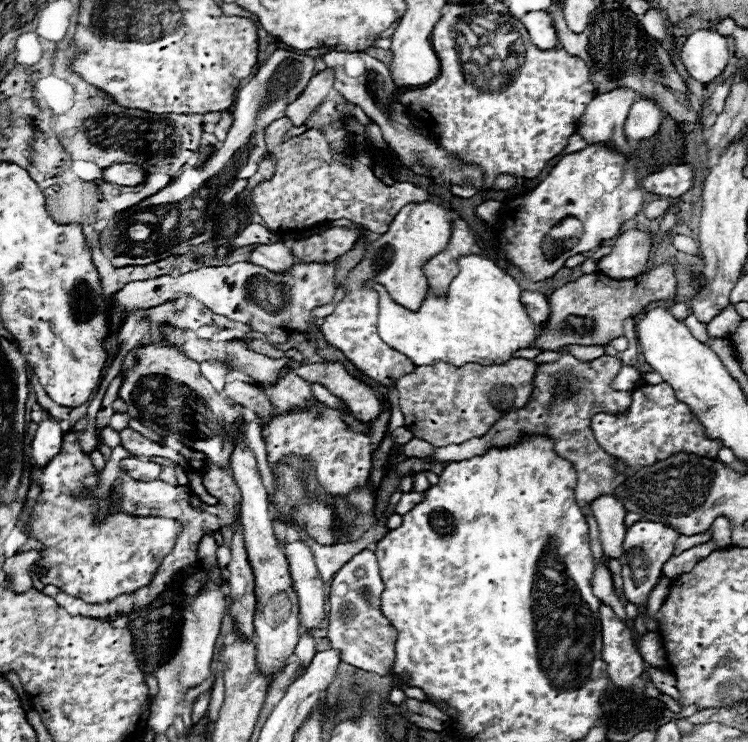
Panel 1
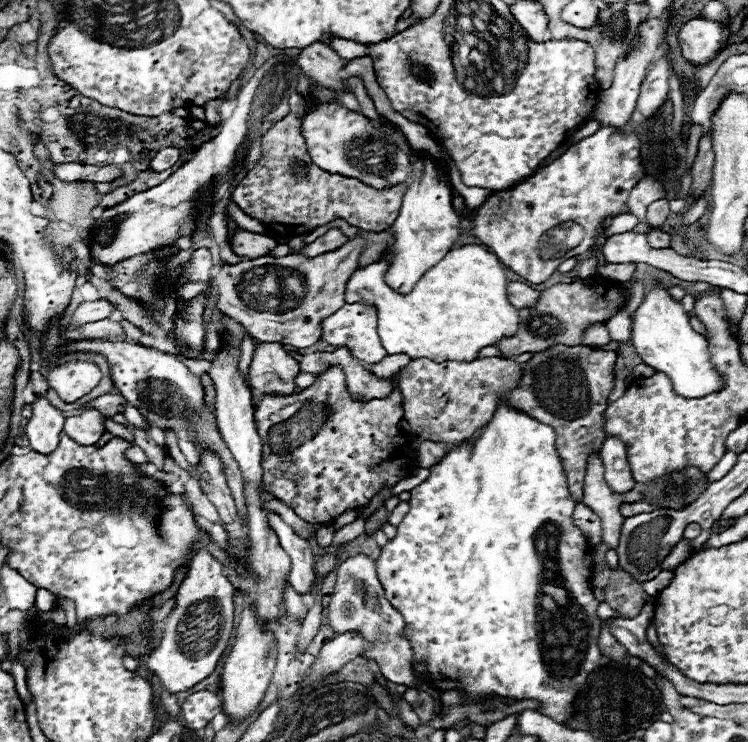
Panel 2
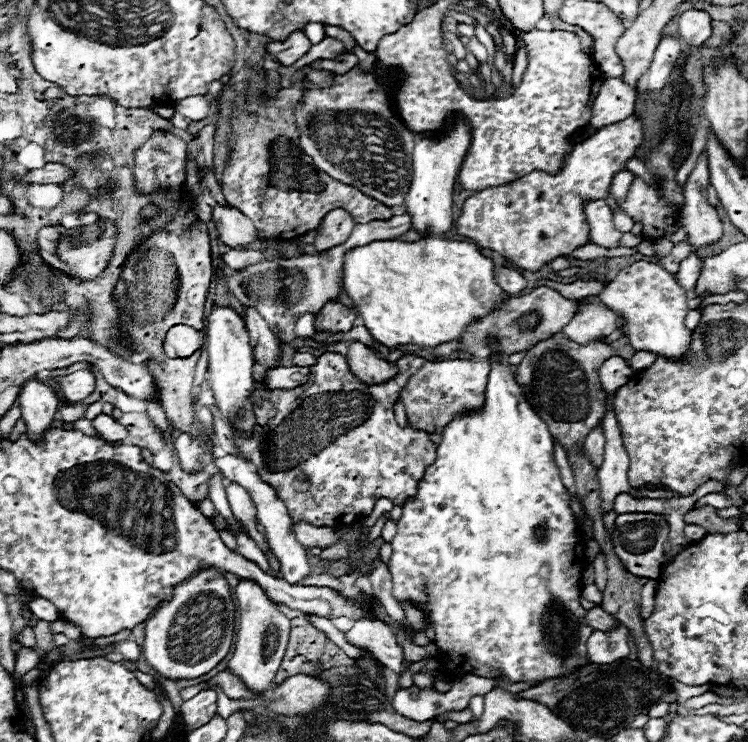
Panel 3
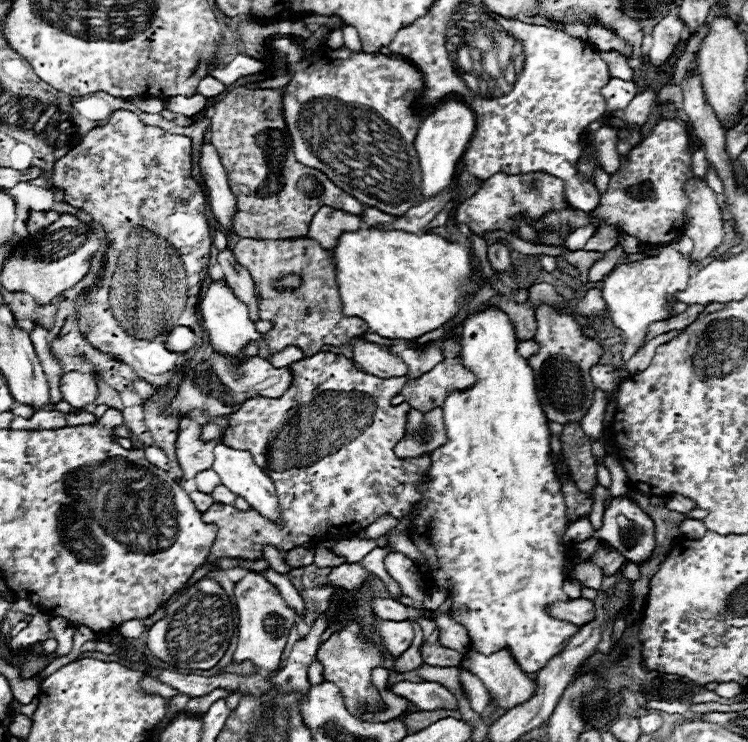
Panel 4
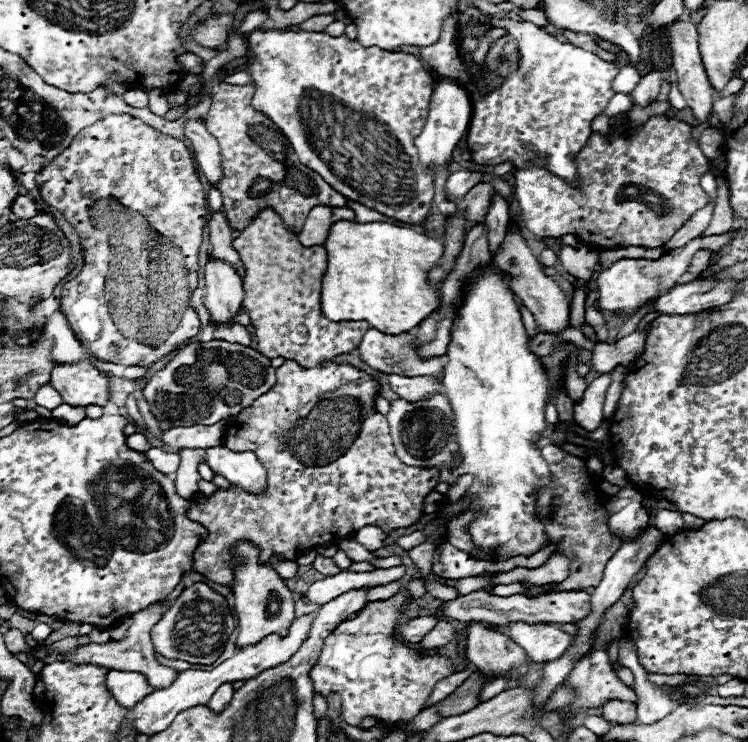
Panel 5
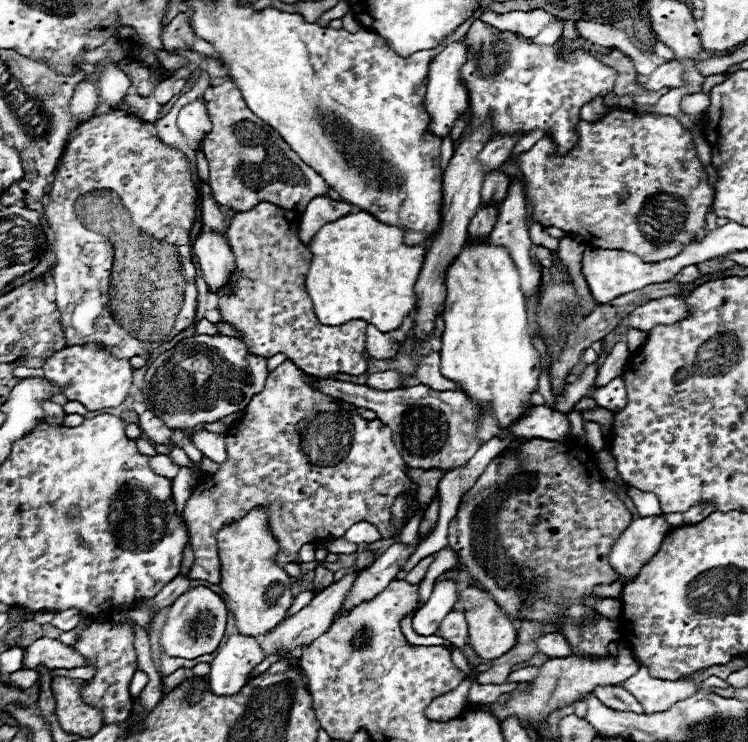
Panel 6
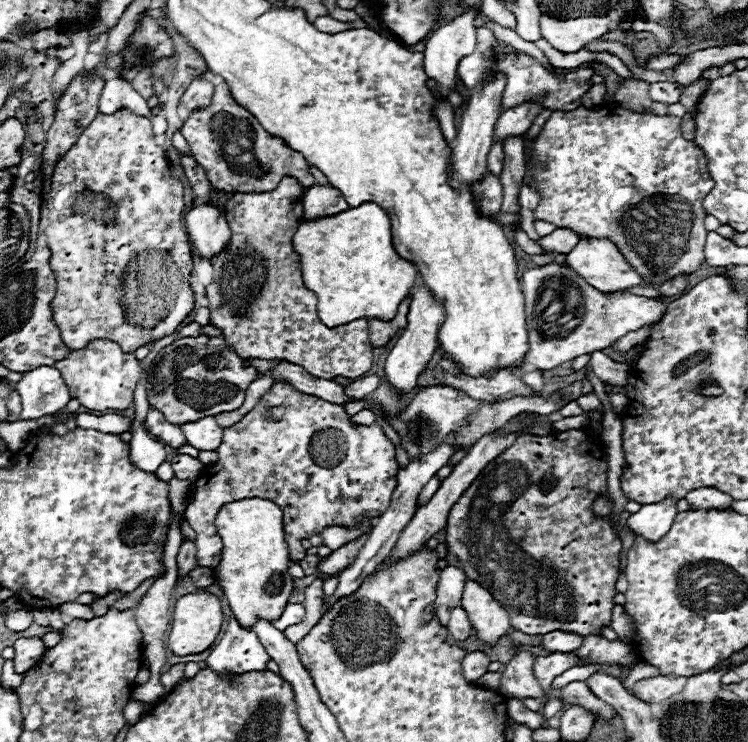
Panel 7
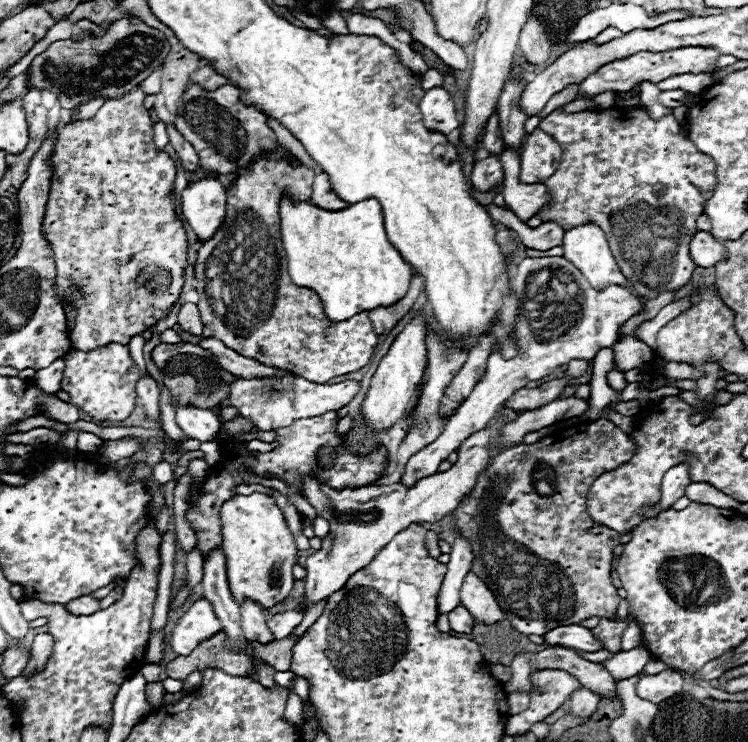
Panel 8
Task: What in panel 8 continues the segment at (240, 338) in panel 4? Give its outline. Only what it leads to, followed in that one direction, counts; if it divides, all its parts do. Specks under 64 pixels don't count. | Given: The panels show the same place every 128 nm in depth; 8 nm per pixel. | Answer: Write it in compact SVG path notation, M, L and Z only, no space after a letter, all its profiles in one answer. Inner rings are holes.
M216 176L190 182L182 190L182 216L198 238L208 240L224 222L226 192Z

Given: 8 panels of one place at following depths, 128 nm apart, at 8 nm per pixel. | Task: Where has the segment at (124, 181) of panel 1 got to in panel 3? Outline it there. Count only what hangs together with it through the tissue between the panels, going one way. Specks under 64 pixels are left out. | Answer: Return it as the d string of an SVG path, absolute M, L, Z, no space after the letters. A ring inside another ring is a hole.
M44 164L38 170L30 170L22 180L24 182L36 182L36 184L60 184L72 176L72 170L64 168L62 164Z

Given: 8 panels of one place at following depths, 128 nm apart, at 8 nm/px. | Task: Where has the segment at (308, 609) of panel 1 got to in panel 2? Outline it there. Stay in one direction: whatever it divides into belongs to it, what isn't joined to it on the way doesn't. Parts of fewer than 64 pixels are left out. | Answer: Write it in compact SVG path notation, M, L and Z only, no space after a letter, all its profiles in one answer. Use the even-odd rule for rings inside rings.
M268 514L268 522L270 528L274 530L274 534L280 540L280 546L286 550L288 558L290 558L290 574L288 574L288 582L294 586L296 592L304 594L310 590L312 582L314 582L314 554L310 548L308 540L302 540L300 536L294 534L294 530L278 516L278 514Z

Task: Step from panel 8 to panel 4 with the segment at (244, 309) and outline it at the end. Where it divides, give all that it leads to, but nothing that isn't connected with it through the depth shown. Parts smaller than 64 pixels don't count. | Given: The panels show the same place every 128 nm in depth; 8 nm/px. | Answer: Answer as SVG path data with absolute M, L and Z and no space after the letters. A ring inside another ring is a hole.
M240 238L232 252L236 260L250 270L250 276L256 282L258 318L272 322L272 330L264 334L270 356L286 346L298 346L306 356L314 356L324 346L348 346L352 340L368 332L366 322L356 316L348 318L342 314L332 252L324 250L316 240ZM286 274L298 274L302 278L302 286L292 292L278 292L272 288L272 282L284 278Z

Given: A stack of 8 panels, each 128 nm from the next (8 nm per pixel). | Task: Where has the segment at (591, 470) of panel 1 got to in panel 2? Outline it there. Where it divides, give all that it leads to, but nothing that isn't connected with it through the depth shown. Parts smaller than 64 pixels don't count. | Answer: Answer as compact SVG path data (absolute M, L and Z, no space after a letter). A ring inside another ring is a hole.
M558 344L542 352L534 352L526 362L522 382L508 394L508 402L514 408L554 428L556 450L568 476L570 494L576 502L580 502L584 494L588 454L600 450L606 438L604 412L608 408L606 398L614 388L612 368L616 358L618 356L612 350ZM422 442L422 446L420 446L420 458L418 458L418 462L420 462L420 468L430 468L430 466L434 466L436 462L440 462L440 458L446 454L446 448L448 448L450 444L446 444L446 442Z

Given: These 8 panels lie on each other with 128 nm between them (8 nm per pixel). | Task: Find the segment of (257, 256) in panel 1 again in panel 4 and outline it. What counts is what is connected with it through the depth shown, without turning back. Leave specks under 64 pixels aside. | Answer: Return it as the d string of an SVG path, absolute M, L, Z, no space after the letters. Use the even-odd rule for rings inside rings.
M204 140L200 148L200 176L208 194L212 214L216 216L216 220L224 230L230 230L232 214L236 210L236 198L228 186L226 170L220 162L218 150L208 140Z

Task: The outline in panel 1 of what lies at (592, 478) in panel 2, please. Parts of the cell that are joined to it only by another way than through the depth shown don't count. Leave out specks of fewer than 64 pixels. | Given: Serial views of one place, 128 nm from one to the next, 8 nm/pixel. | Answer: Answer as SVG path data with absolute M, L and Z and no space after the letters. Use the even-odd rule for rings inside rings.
M602 494L594 502L590 502L588 508L592 510L592 514L598 520L604 554L608 558L620 558L622 542L624 542L624 534L626 534L626 526L624 526L626 510L622 506L622 500L614 494Z

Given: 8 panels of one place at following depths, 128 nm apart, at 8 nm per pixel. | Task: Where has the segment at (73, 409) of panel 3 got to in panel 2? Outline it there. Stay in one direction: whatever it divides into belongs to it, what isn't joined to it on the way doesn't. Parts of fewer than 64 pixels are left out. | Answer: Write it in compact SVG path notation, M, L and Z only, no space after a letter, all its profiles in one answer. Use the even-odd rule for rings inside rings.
M106 394L106 396L100 396L100 398L94 398L92 402L84 404L84 408L80 410L90 410L90 408L96 408L100 410L104 416L114 416L118 412L118 406L124 402L122 396L114 396L114 394Z

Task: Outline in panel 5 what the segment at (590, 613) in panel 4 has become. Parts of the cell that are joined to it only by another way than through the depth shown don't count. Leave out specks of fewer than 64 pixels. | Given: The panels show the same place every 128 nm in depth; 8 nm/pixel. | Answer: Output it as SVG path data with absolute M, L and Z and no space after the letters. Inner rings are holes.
M484 590L470 592L466 596L460 596L456 600L450 600L444 604L442 614L450 620L458 622L488 622L496 626L506 626L510 622L526 622L526 624L540 624L540 622L578 622L590 614L590 594L584 590L572 590L572 592L552 592L544 594L540 598L526 598L522 594L514 596L492 596Z

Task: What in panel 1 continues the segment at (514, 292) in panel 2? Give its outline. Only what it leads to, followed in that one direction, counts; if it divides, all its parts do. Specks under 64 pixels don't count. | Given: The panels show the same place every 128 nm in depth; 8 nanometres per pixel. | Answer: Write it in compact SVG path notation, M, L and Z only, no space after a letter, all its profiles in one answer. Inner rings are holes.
M522 290L522 298L520 298L526 314L536 322L542 324L548 318L550 306L548 306L548 298L540 292L530 292L530 290Z

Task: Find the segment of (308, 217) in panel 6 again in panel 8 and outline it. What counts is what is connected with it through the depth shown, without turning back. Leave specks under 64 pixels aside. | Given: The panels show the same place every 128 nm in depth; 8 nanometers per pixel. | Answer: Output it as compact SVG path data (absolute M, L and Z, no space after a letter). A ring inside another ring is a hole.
M320 172L316 174L314 178L314 184L312 184L312 198L310 198L316 206L324 208L324 210L342 210L346 208L348 204L344 200L340 200L336 196L336 192L332 190L332 184L330 184L330 178L328 174Z

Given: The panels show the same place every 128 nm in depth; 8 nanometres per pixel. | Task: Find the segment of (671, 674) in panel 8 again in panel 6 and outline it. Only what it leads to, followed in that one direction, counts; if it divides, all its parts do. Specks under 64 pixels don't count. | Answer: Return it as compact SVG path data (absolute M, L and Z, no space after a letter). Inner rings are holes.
M640 666L634 678L622 682L622 686L634 694L634 698L644 706L648 714L668 710L676 700L688 698L698 690L694 680L660 680L650 676L650 670L644 666Z

